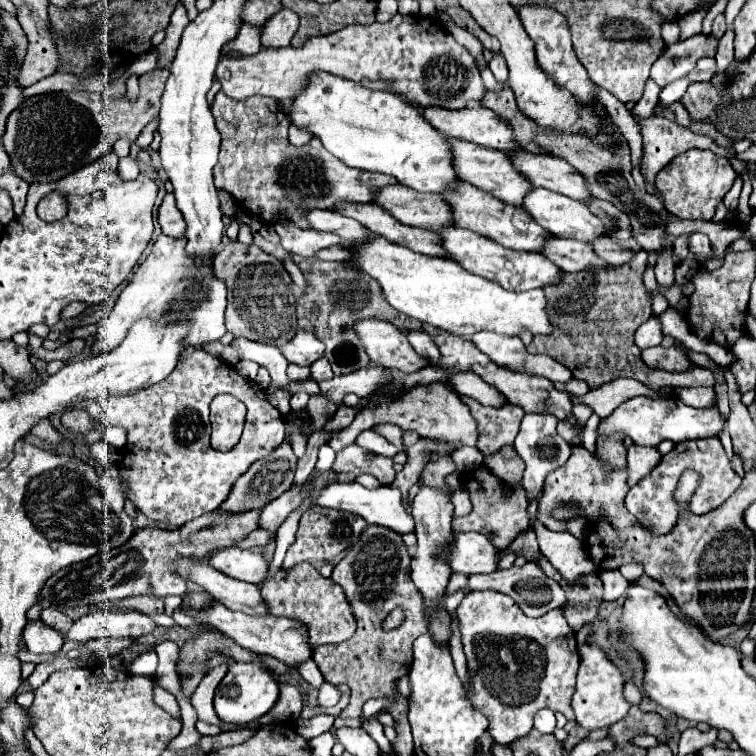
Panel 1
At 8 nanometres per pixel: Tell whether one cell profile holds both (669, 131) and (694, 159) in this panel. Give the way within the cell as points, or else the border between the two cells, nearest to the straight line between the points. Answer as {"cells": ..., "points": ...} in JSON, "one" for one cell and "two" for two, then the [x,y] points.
{"cells":"two","points":[[654,183],[655,176],[675,156],[679,156],[679,154],[683,154],[687,150],[711,149],[717,156],[730,159]]}

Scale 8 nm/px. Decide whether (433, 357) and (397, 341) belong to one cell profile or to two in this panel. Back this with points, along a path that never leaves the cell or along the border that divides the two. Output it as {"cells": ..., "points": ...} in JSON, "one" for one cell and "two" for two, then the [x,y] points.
{"cells":"two","points":[[405,331],[408,341],[415,349],[415,352],[418,352],[419,356],[426,358],[429,366]]}

